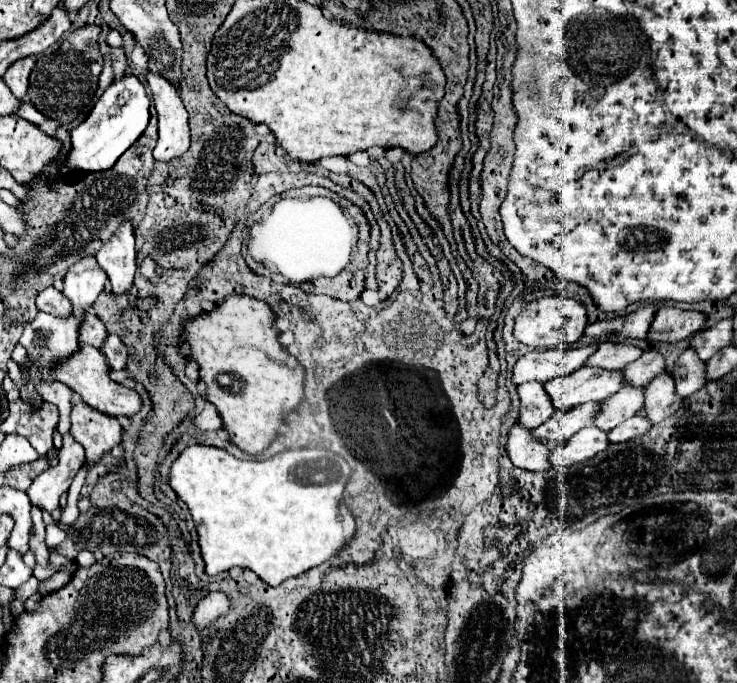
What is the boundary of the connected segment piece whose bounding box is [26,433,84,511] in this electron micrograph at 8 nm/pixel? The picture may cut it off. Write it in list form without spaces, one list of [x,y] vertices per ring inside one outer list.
[[[72,433],[62,435],[62,449],[58,455],[58,463],[48,467],[44,473],[40,473],[32,487],[26,491],[32,505],[42,507],[44,511],[54,511],[58,507],[60,495],[68,491],[74,475],[84,463],[84,447],[72,439]]]

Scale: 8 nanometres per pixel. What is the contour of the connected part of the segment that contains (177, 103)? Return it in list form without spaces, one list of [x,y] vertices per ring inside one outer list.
[[[148,73],[148,89],[158,111],[158,145],[154,159],[170,163],[184,155],[190,147],[188,113],[178,95],[178,89],[164,77]]]

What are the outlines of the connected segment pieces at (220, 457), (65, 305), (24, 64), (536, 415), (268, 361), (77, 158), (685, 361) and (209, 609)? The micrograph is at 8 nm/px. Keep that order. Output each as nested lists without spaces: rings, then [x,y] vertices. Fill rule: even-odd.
[[[190,445],[186,447],[180,457],[172,463],[170,469],[170,487],[176,491],[176,495],[190,507],[190,513],[194,517],[196,529],[198,529],[198,537],[200,537],[200,551],[206,563],[206,573],[208,575],[218,575],[222,571],[228,571],[232,567],[242,567],[242,569],[252,569],[254,573],[258,573],[258,577],[262,581],[266,581],[268,585],[276,587],[282,581],[290,579],[290,577],[298,577],[302,573],[306,573],[312,567],[322,565],[324,561],[336,557],[336,553],[340,553],[356,535],[356,521],[350,509],[342,509],[342,501],[344,501],[344,487],[348,483],[352,475],[352,467],[348,465],[348,461],[332,451],[326,449],[290,449],[290,451],[282,451],[270,459],[238,459],[234,455],[230,455],[228,451],[220,449],[220,447],[208,447],[208,445]]]
[[[48,287],[44,289],[38,297],[36,297],[36,307],[40,311],[46,311],[46,313],[52,313],[52,315],[68,315],[72,311],[72,305],[68,303],[68,299],[56,291],[54,287]]]
[[[34,57],[20,59],[14,65],[10,65],[2,77],[6,81],[6,85],[10,87],[10,91],[20,99],[28,93],[28,79],[30,79],[30,71],[34,67],[34,61],[36,61]]]
[[[528,381],[524,385],[518,385],[518,393],[520,393],[520,419],[518,419],[518,423],[522,423],[528,429],[538,427],[556,411],[552,407],[552,399],[548,399],[548,391],[544,391],[542,383]]]
[[[246,295],[228,297],[214,311],[188,319],[184,329],[184,341],[190,345],[190,359],[200,365],[200,379],[208,385],[208,401],[218,407],[232,443],[250,455],[264,453],[278,437],[284,415],[296,411],[304,401],[306,371],[300,363],[290,363],[294,357],[284,351],[278,337],[276,315],[268,303]],[[222,373],[238,375],[242,389],[234,393],[222,387],[218,383],[218,375]]]
[[[128,73],[122,79],[116,79],[104,91],[100,101],[94,105],[86,121],[82,121],[76,129],[72,129],[72,151],[68,155],[68,169],[62,173],[106,171],[144,133],[148,121],[150,121],[150,97],[138,75]]]
[[[692,347],[686,349],[676,361],[672,377],[676,381],[676,393],[682,397],[696,393],[708,383],[708,377],[704,377],[704,361],[696,355],[696,351],[692,351]]]
[[[212,591],[206,597],[202,597],[198,601],[198,605],[194,607],[192,623],[194,623],[196,631],[202,631],[202,629],[210,627],[212,621],[216,621],[222,615],[226,615],[228,611],[230,611],[230,599],[228,599],[228,595],[222,593],[222,591]]]

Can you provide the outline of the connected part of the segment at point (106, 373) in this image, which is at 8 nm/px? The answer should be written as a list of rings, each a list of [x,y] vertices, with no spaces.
[[[82,345],[80,351],[74,357],[70,357],[60,367],[54,367],[52,377],[56,381],[62,381],[64,385],[72,387],[90,407],[94,407],[96,411],[100,411],[104,415],[130,417],[130,415],[136,415],[142,409],[142,397],[134,389],[128,389],[128,387],[110,379],[110,363],[108,363],[106,355],[98,349],[94,349],[94,347]]]

